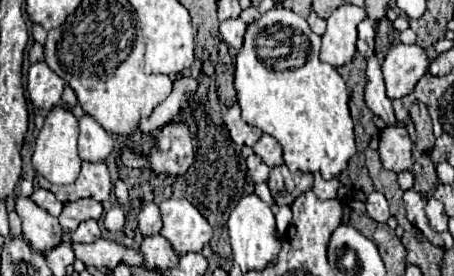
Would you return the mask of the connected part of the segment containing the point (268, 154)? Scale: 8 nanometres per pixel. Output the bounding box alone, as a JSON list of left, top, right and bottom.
[253,135,283,167]

